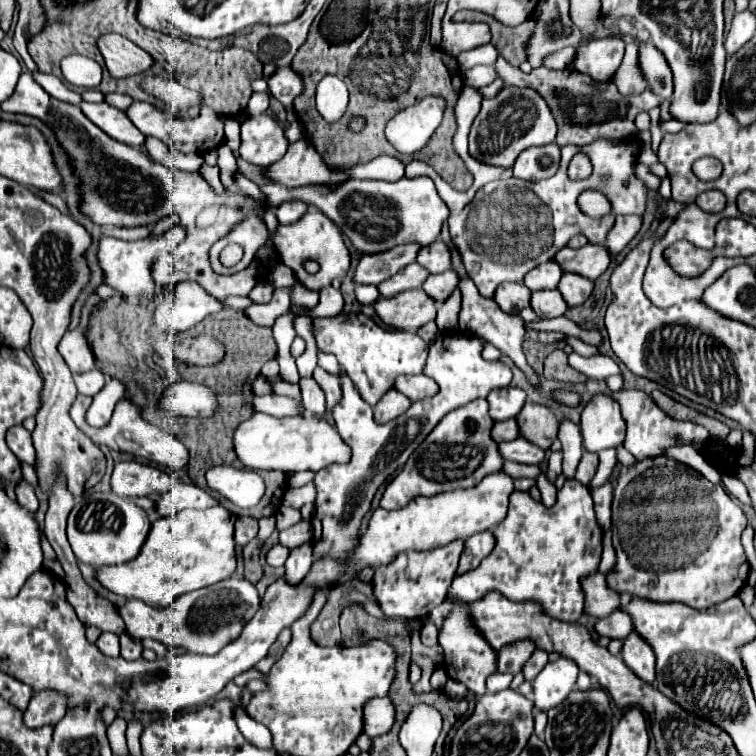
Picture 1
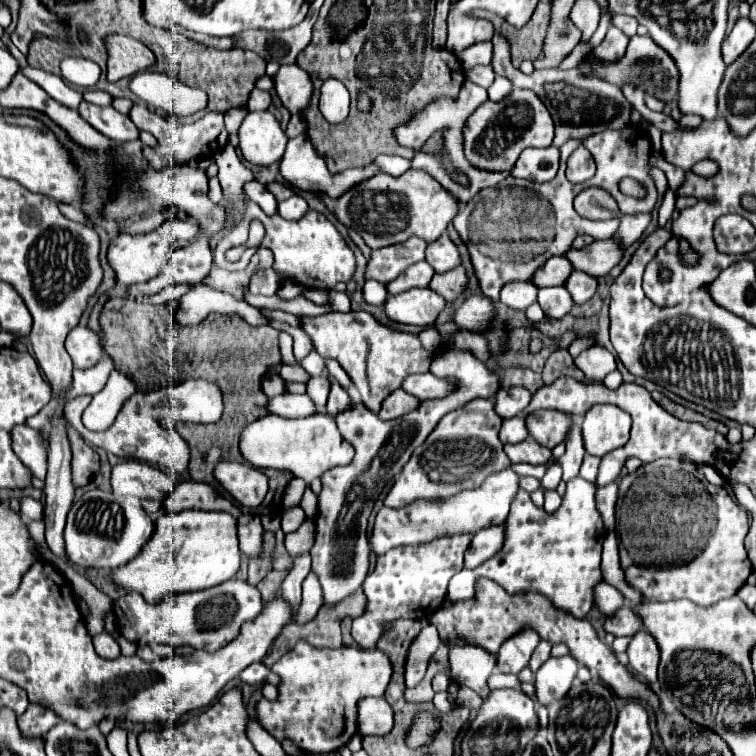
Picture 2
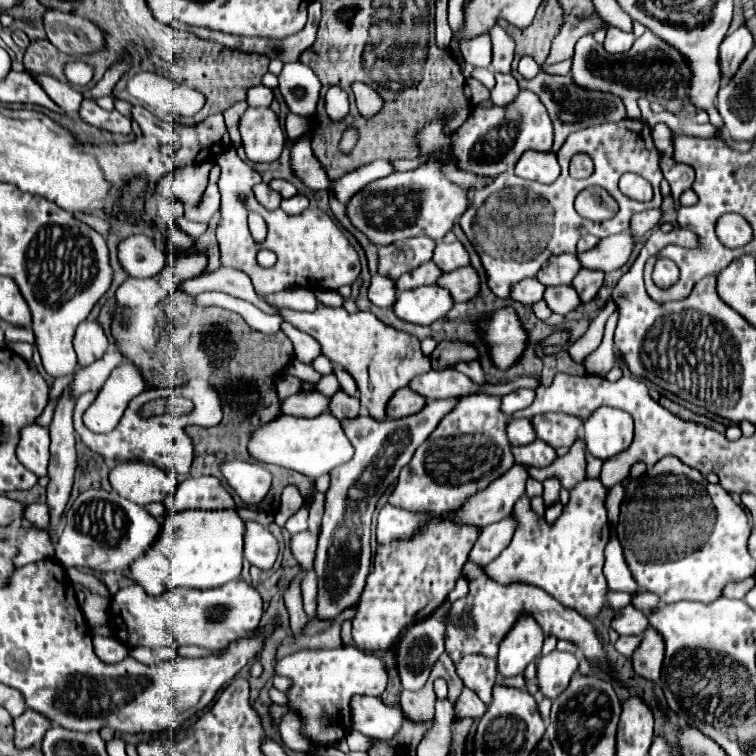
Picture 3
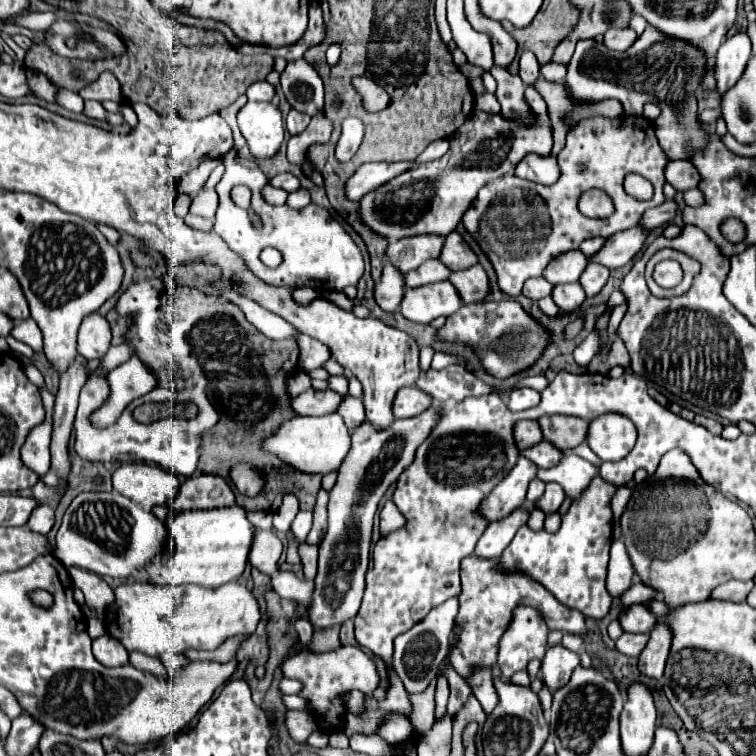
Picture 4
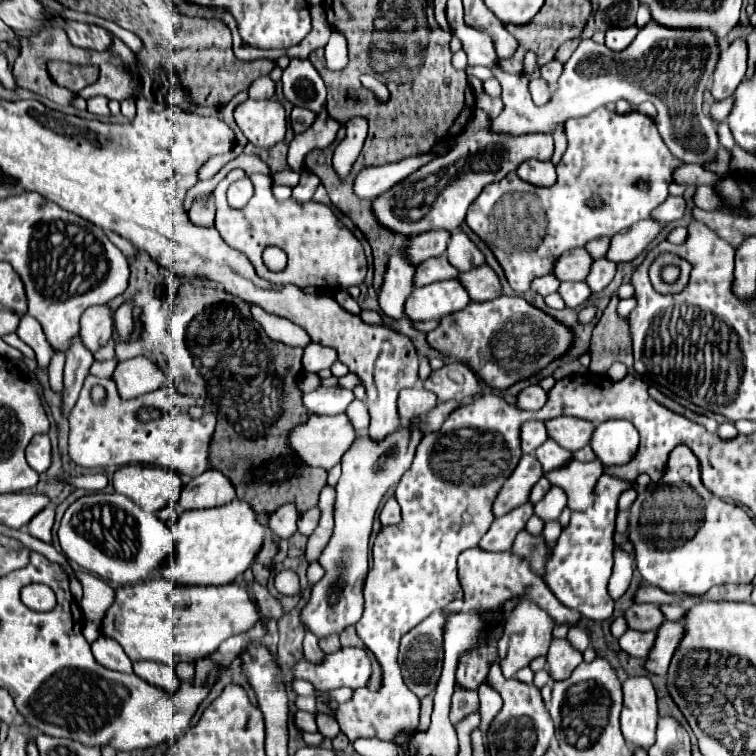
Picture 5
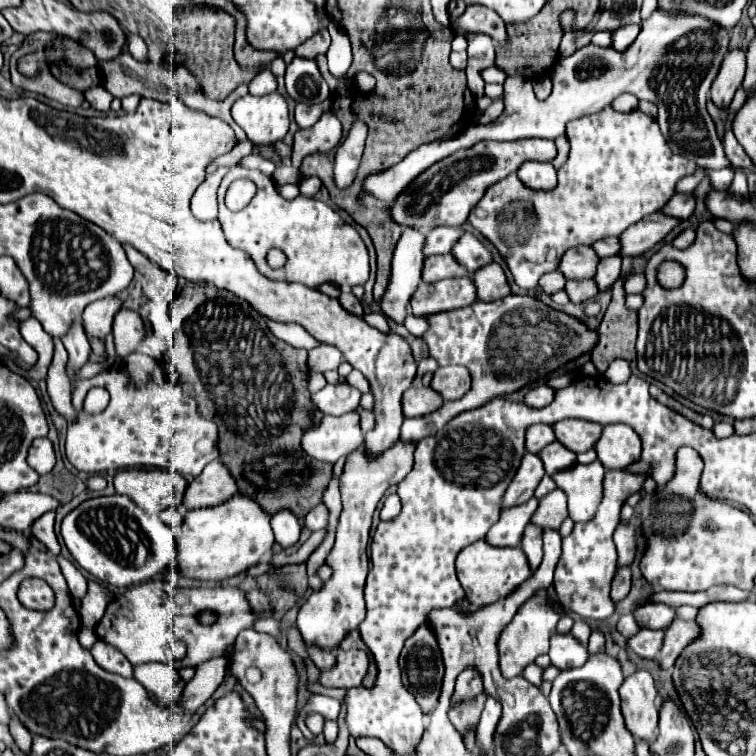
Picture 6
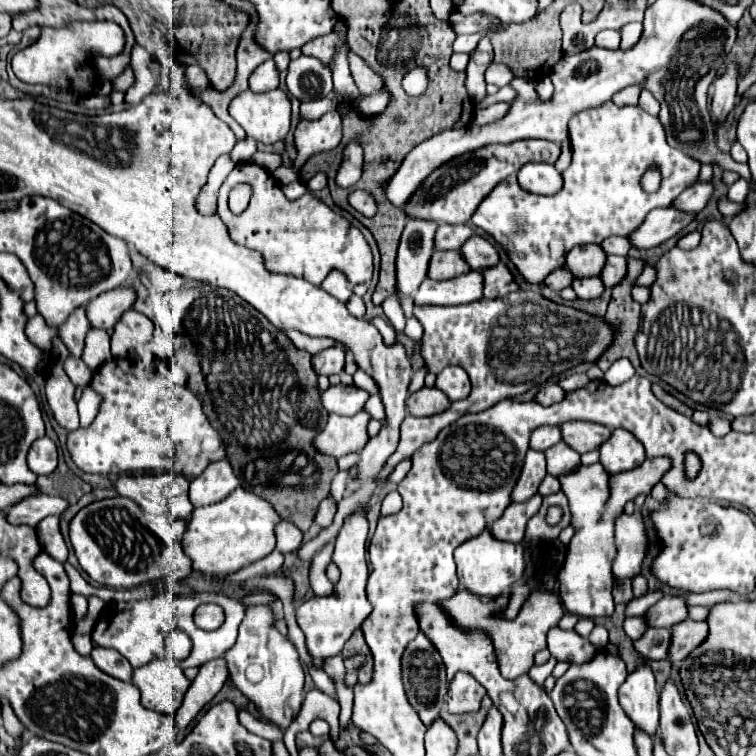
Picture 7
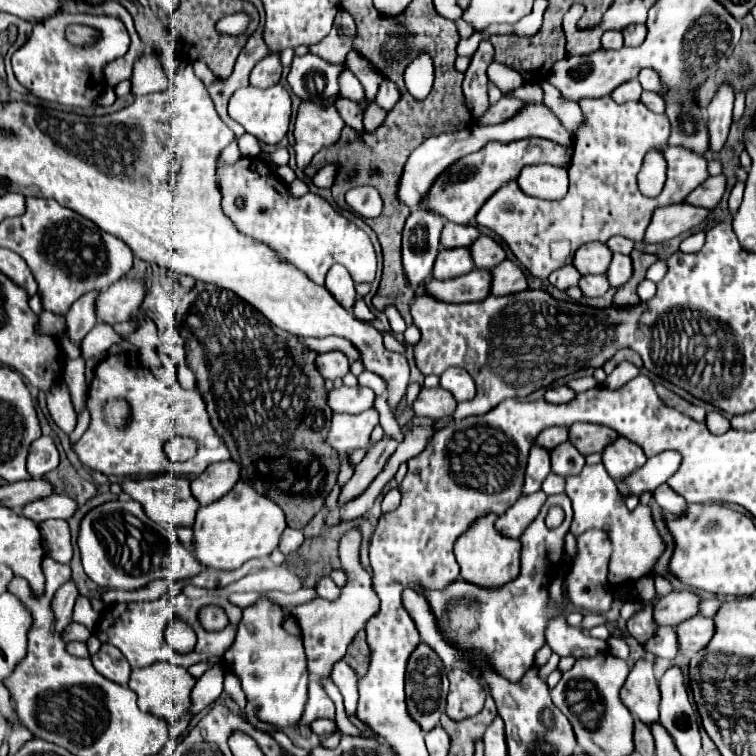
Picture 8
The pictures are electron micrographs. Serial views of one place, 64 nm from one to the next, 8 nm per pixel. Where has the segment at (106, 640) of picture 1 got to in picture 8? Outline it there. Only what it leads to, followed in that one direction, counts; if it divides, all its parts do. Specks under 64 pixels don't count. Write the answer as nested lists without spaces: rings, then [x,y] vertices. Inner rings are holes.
[[[102,644],[102,648],[92,656],[92,664],[94,668],[106,676],[112,682],[118,682],[122,686],[128,684],[130,678],[130,666],[128,660],[120,654],[120,650],[116,650],[110,644]]]

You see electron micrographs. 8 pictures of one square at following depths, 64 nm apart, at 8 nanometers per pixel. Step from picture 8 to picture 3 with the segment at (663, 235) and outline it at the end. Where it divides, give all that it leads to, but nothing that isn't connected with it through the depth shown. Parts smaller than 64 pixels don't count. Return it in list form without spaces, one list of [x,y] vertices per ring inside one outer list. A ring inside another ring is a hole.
[[[614,234],[600,240],[592,250],[578,252],[576,258],[580,258],[582,268],[612,272],[626,264],[632,248],[634,248],[634,238],[630,234]]]

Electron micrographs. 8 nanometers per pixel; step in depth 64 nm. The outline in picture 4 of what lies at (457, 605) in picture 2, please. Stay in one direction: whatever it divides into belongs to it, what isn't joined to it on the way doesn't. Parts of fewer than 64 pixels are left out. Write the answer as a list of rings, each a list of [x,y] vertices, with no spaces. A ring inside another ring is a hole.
[[[468,556],[462,560],[460,578],[462,578],[462,594],[458,596],[460,608],[452,630],[456,646],[450,648],[448,658],[454,670],[464,678],[468,678],[468,666],[472,664],[484,664],[484,666],[496,664],[498,642],[506,632],[506,628],[510,626],[512,612],[518,606],[528,606],[528,604],[534,606],[542,614],[548,630],[560,630],[564,634],[576,634],[584,638],[588,634],[584,614],[556,602],[556,598],[552,598],[552,594],[548,594],[544,586],[530,580],[528,576],[524,578],[524,574],[504,574],[504,572],[500,574],[496,570],[496,560],[482,560],[476,556]]]

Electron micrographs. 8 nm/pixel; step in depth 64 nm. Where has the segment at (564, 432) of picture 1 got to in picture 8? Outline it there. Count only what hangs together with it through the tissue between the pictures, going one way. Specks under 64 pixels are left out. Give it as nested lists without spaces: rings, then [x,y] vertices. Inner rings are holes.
[[[602,464],[594,466],[584,466],[584,470],[576,476],[566,478],[566,494],[572,500],[574,508],[574,520],[570,532],[574,536],[582,534],[588,528],[602,528],[608,530],[610,540],[614,544],[610,566],[608,566],[608,580],[610,584],[624,584],[624,582],[634,582],[642,576],[646,576],[656,562],[656,558],[662,554],[664,544],[654,528],[650,508],[638,504],[634,512],[630,512],[624,506],[624,500],[620,498],[616,484],[612,478],[608,478],[608,472],[604,470]]]

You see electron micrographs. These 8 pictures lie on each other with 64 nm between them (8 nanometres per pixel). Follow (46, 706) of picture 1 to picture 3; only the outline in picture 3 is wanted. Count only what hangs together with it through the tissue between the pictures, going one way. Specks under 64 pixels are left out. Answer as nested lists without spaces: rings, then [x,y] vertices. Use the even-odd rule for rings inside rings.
[[[26,710],[22,716],[18,716],[14,720],[14,728],[16,728],[16,746],[18,748],[28,748],[34,744],[42,742],[44,732],[52,726],[52,722],[48,722],[48,718],[44,718],[44,714],[36,714],[34,710]]]

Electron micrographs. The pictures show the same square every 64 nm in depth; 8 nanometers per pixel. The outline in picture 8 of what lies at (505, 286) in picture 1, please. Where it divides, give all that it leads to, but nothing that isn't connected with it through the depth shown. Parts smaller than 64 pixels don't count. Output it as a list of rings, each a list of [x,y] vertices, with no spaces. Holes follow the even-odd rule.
[[[562,266],[560,270],[554,270],[550,276],[548,276],[548,282],[552,284],[552,286],[556,286],[558,290],[566,290],[566,288],[570,288],[570,286],[576,286],[578,284],[578,280],[580,280],[580,274],[578,274],[578,270],[574,268],[574,266]]]

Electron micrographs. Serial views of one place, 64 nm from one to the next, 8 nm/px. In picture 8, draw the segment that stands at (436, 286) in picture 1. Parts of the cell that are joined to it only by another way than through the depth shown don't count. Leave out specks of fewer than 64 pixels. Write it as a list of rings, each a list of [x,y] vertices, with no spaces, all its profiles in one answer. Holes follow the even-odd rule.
[[[512,260],[500,262],[498,266],[494,266],[494,270],[490,270],[490,274],[492,274],[490,286],[492,296],[506,296],[526,290],[526,274]]]

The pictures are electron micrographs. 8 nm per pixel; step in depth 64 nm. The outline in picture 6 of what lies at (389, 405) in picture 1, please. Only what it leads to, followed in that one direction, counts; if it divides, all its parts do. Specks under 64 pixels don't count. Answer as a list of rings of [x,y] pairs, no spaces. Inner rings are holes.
[[[412,386],[404,392],[404,398],[402,398],[402,410],[404,410],[406,418],[430,414],[436,408],[440,408],[440,404],[442,404],[442,396],[426,386],[422,386],[418,390]]]

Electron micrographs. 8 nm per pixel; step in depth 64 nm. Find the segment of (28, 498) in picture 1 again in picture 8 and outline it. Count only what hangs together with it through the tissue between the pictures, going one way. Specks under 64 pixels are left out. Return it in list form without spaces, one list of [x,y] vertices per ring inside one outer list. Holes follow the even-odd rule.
[[[48,520],[48,522],[42,522],[38,528],[44,540],[46,554],[60,564],[68,564],[72,558],[68,524],[64,520]]]

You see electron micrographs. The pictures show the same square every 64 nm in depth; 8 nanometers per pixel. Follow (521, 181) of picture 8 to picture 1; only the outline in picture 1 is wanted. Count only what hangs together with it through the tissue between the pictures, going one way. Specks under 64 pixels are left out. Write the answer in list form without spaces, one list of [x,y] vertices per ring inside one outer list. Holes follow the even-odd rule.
[[[548,144],[524,150],[524,154],[516,158],[512,170],[516,178],[538,182],[554,176],[558,166],[560,166],[560,148],[556,144]]]

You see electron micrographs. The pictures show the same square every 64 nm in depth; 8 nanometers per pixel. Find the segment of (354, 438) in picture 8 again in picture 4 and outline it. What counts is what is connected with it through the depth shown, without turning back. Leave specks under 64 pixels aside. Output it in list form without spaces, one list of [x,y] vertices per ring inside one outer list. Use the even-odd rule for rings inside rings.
[[[326,414],[320,418],[294,416],[284,420],[270,436],[262,440],[262,450],[280,458],[284,464],[306,474],[328,474],[338,470],[340,462],[350,450],[350,430],[338,414]]]

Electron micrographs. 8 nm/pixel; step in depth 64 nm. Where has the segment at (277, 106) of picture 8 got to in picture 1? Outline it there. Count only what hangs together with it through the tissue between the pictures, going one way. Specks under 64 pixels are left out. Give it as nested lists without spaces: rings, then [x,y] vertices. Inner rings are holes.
[[[268,114],[250,116],[242,124],[240,156],[256,166],[270,166],[278,162],[288,150],[284,130]]]

